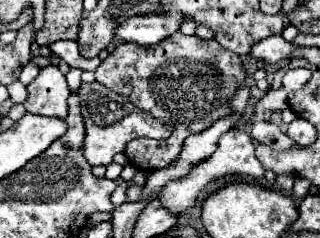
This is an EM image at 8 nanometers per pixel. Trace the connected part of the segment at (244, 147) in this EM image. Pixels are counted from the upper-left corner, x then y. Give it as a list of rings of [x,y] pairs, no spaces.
[[[232,128],[232,130],[228,130],[226,134],[220,136],[218,148],[216,148],[216,152],[214,152],[210,158],[194,164],[192,170],[190,170],[184,178],[166,182],[166,186],[162,186],[162,190],[156,192],[156,198],[162,202],[162,208],[166,208],[170,214],[180,216],[180,214],[184,214],[186,210],[190,210],[190,208],[198,202],[200,192],[202,192],[210,182],[214,182],[214,180],[218,180],[218,178],[226,178],[226,176],[250,176],[250,178],[254,178],[254,180],[260,180],[260,178],[264,178],[264,172],[266,172],[266,170],[260,166],[258,158],[254,156],[252,138],[250,138],[246,132]]]

